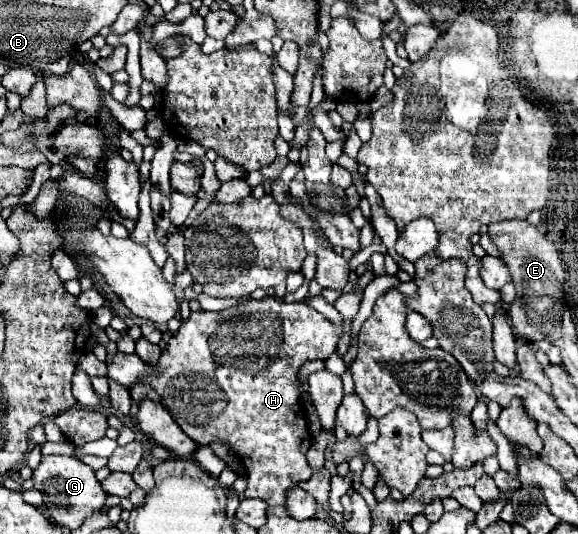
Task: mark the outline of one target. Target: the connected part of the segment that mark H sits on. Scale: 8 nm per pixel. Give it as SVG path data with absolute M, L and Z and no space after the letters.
M265 297L261 301L249 301L245 305L235 305L235 307L229 307L229 309L219 311L219 313L205 313L205 311L191 313L191 317L169 339L169 343L167 343L169 349L165 349L161 353L161 359L159 359L157 365L145 365L135 353L133 355L125 355L125 353L117 351L111 361L105 361L107 363L107 379L113 379L113 381L117 381L117 383L121 383L125 387L129 387L131 383L135 383L139 379L147 381L159 393L163 407L169 409L171 417L177 421L177 425L183 429L183 433L189 439L193 439L197 445L211 445L211 441L221 439L221 441L225 441L231 447L231 451L237 457L241 457L241 461L243 461L243 465L247 469L247 475L251 477L251 485L247 487L245 497L259 497L259 499L267 501L269 505L283 505L287 489L291 489L291 487L295 487L295 485L299 485L299 483L303 483L303 481L307 481L311 477L311 467L309 467L309 463L305 459L305 453L311 447L311 433L309 433L309 427L307 427L305 411L301 407L301 397L299 397L299 387L297 387L297 371L299 371L299 367L305 361L315 361L315 359L327 361L333 355L339 337L341 337L341 327L337 323L325 319L321 313L317 313L309 305L305 305L305 303L277 303L273 297Z

